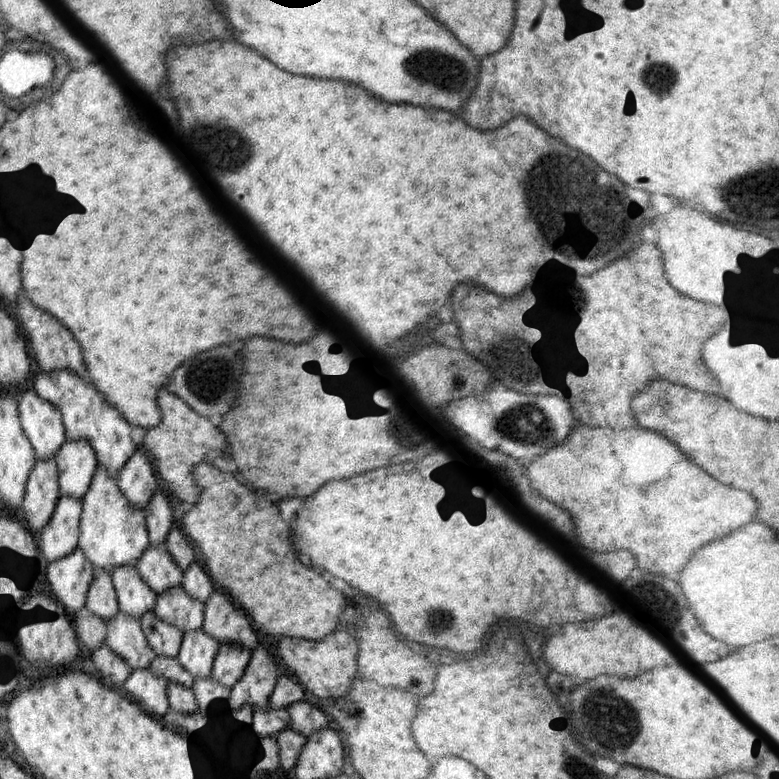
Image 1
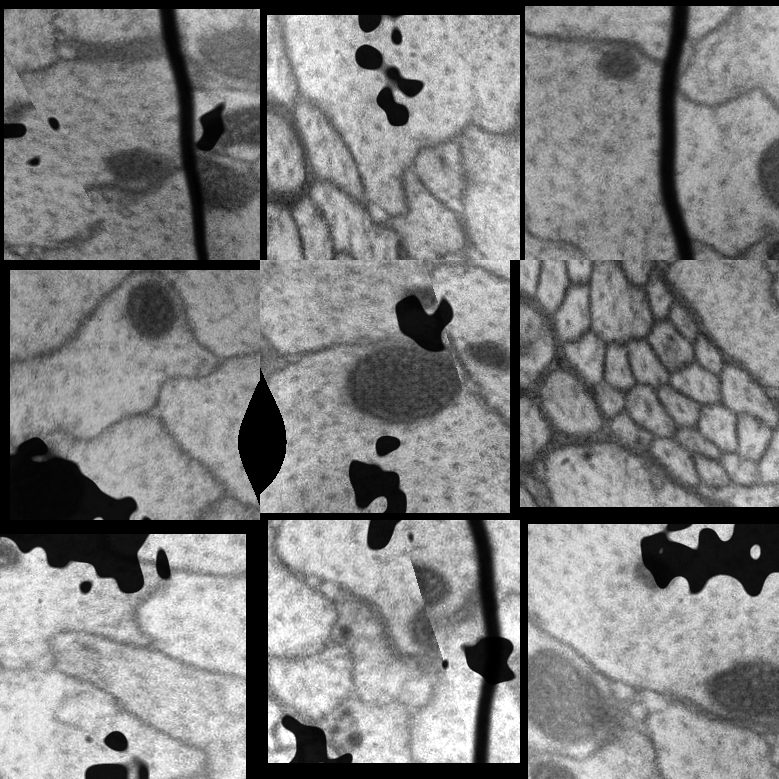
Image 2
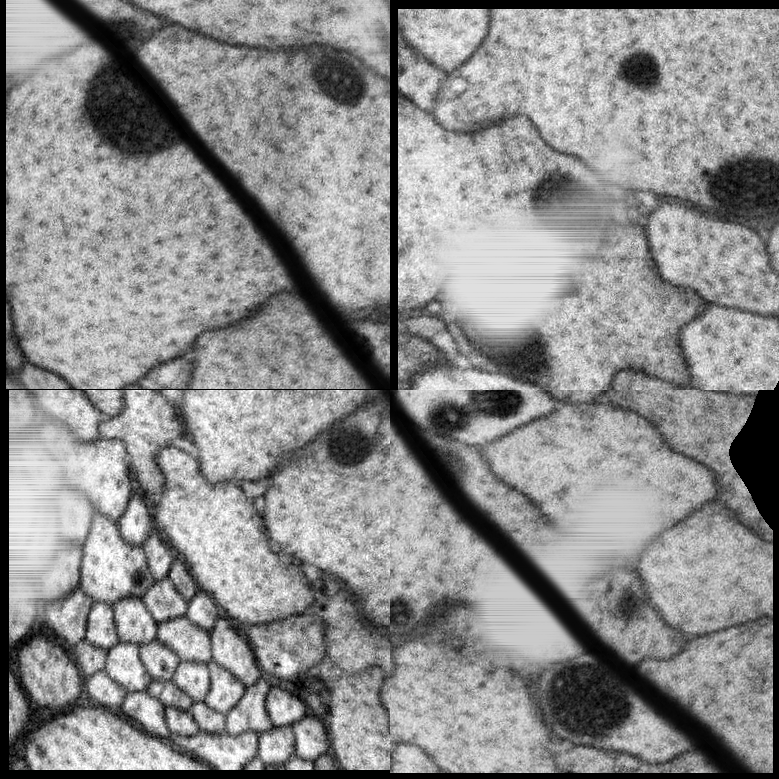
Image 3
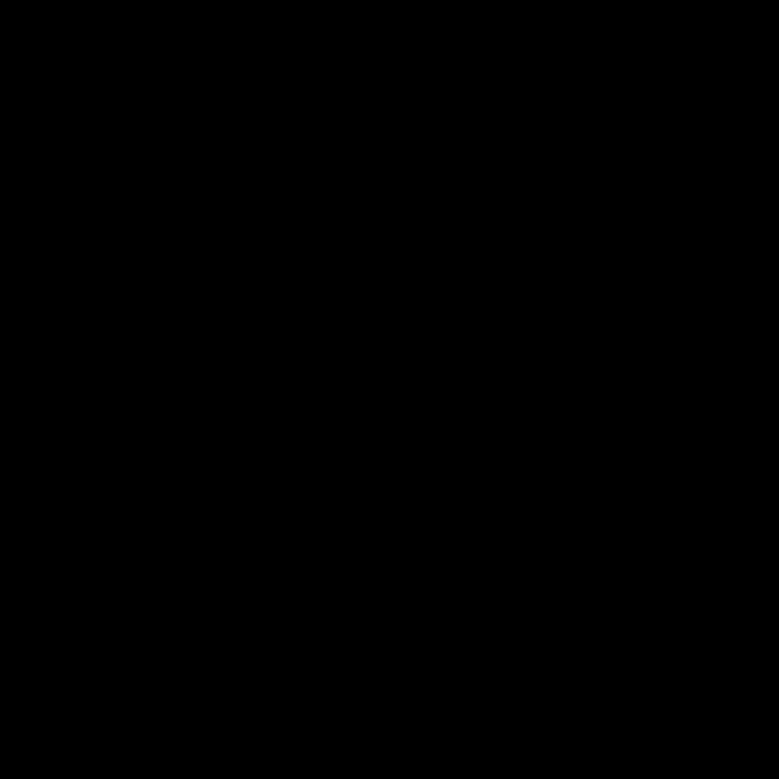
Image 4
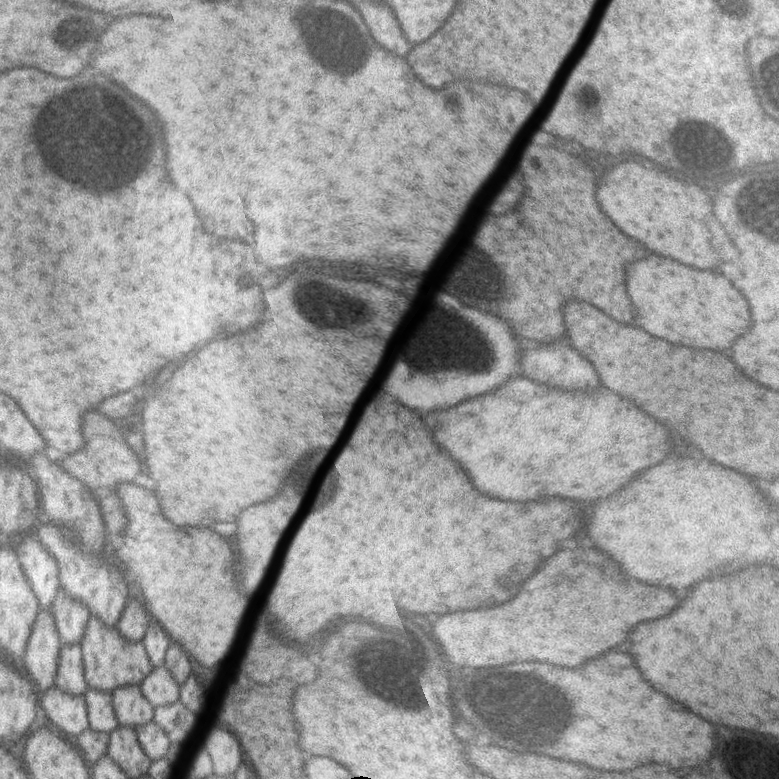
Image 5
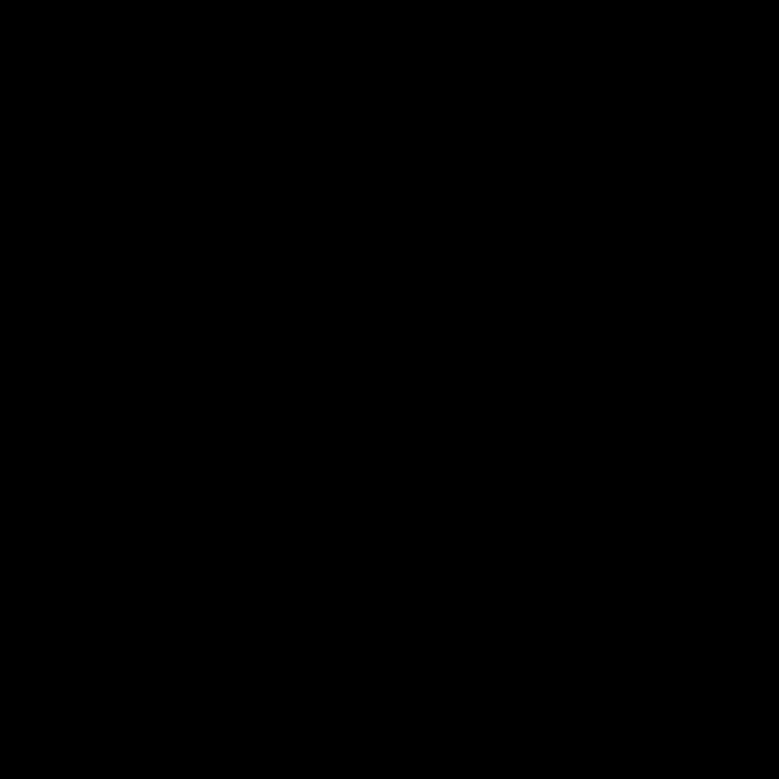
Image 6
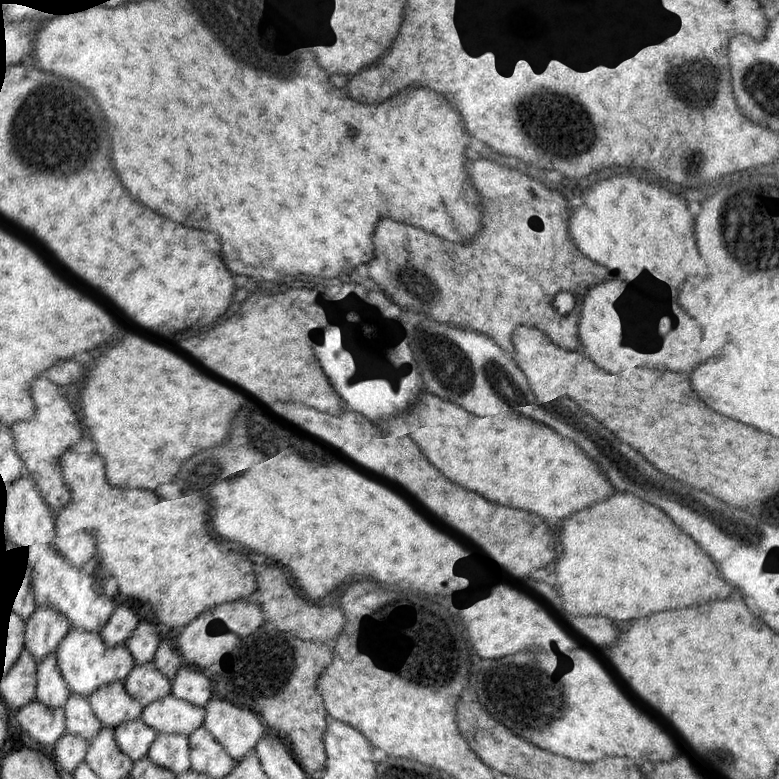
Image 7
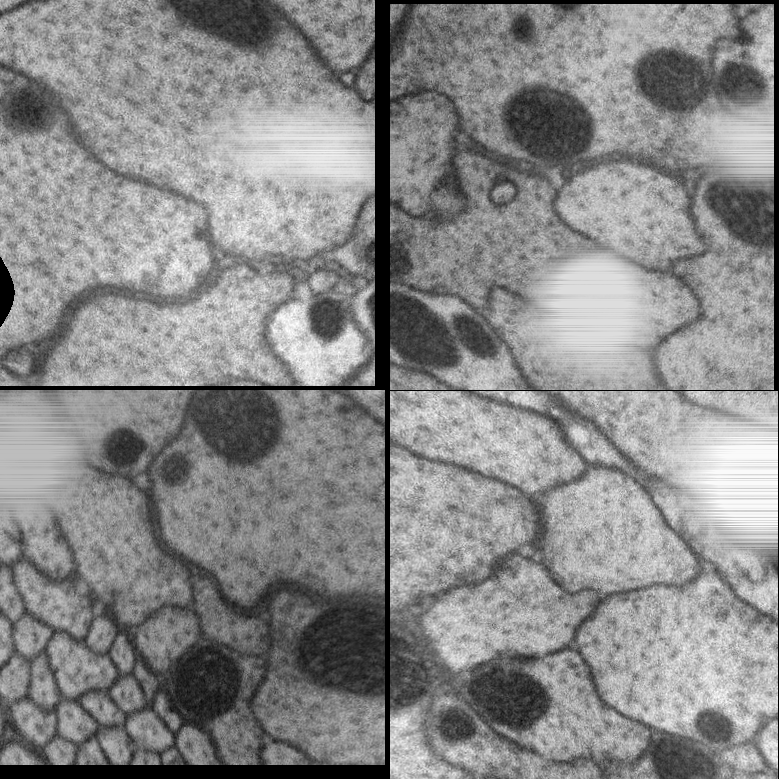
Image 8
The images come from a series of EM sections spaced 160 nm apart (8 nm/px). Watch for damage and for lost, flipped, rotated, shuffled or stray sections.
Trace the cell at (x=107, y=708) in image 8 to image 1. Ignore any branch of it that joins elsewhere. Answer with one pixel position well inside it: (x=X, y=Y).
(x=136, y=598)

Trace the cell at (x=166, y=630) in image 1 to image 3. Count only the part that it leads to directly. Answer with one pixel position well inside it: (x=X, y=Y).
(x=161, y=663)

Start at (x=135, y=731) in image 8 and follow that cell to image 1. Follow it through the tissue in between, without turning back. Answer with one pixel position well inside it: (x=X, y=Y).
(x=185, y=613)

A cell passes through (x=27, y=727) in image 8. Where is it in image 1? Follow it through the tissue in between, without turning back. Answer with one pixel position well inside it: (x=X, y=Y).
(x=70, y=576)

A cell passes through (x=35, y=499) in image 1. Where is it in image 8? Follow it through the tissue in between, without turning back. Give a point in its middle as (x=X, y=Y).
(x=16, y=683)

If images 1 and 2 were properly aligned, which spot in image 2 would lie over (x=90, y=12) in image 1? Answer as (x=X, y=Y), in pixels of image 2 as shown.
(x=378, y=273)

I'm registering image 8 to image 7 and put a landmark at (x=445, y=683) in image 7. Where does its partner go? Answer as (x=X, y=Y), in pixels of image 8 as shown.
(x=436, y=699)

